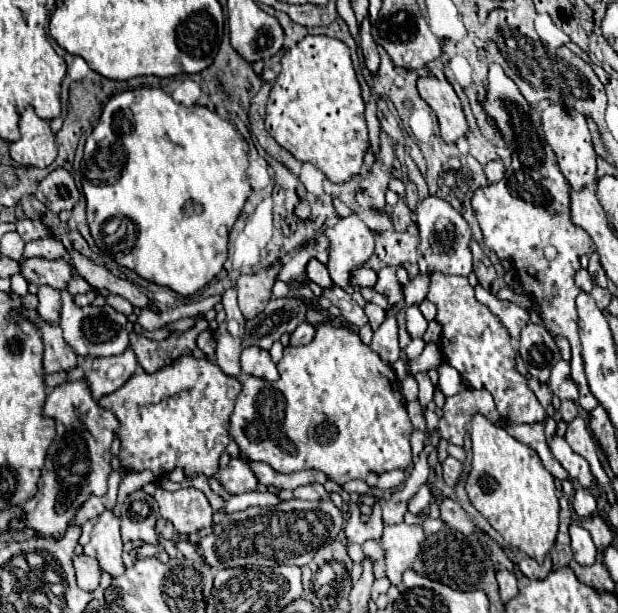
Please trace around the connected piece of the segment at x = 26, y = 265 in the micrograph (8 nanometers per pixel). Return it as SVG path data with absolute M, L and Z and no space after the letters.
M33 257L33 259L23 259L23 271L21 275L35 285L51 285L57 291L67 289L69 279L75 275L73 265L69 263L69 259L55 259L55 261L47 261L41 257Z

